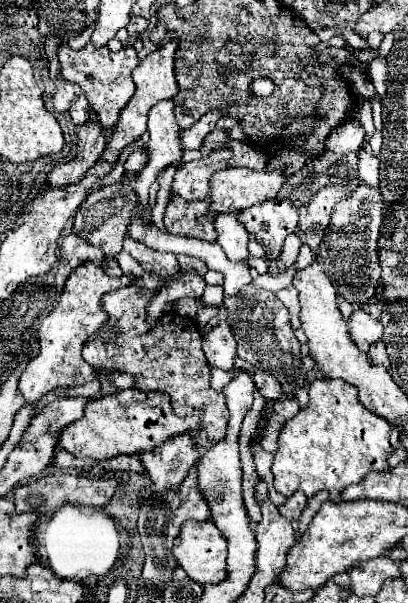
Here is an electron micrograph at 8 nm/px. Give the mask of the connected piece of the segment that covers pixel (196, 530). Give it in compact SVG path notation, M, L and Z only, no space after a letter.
M208 518L203 522L187 520L181 527L180 536L174 540L174 556L178 560L178 566L198 584L218 584L226 578L226 554L228 554L228 542L224 534L214 526L214 522Z

